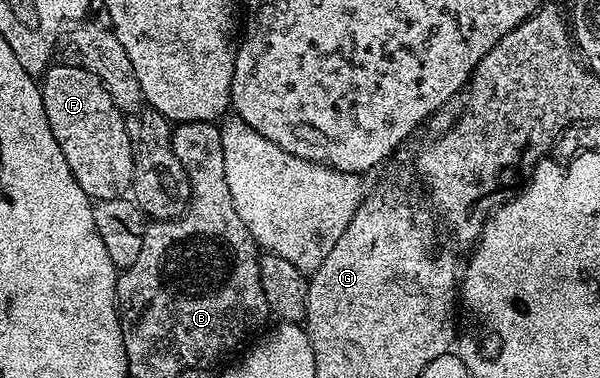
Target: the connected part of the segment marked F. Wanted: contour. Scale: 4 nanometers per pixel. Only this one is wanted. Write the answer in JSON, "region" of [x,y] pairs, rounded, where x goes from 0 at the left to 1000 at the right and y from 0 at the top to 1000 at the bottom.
{"region":[[[88,164],[67,204],[65,230],[85,354],[92,354],[98,397],[105,397],[125,481],[138,492],[157,534],[208,519],[222,495],[218,376],[212,365],[208,307],[185,270],[185,249],[172,238],[165,206],[132,175]]]}

